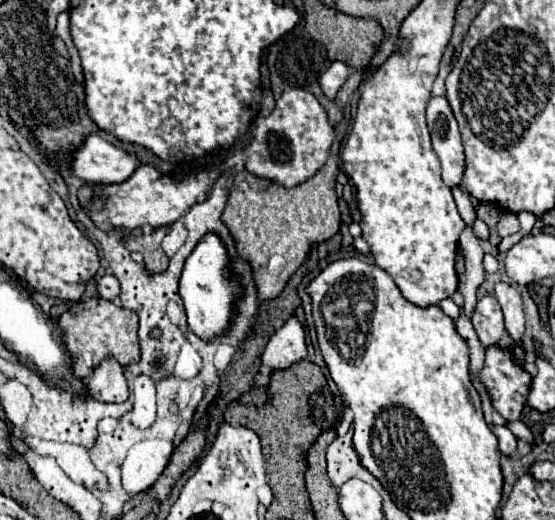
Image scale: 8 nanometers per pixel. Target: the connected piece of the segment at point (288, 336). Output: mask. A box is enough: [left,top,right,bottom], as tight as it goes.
[261,318,307,370]

